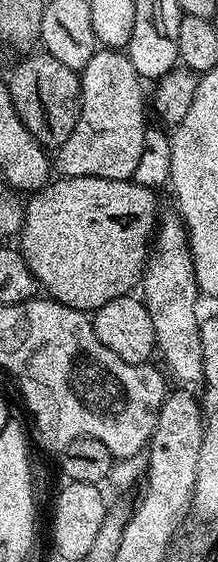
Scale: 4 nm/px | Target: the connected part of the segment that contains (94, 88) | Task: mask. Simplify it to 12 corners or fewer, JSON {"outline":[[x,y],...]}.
{"outline":[[127,52],[79,70],[66,177],[126,181],[144,157],[146,93]]}

